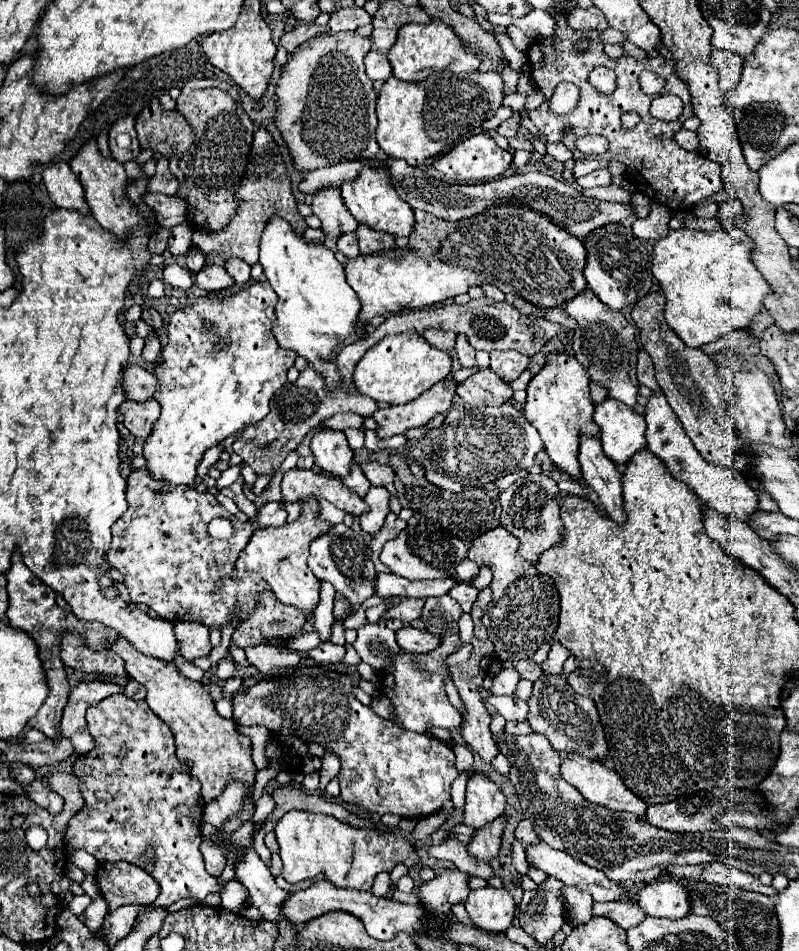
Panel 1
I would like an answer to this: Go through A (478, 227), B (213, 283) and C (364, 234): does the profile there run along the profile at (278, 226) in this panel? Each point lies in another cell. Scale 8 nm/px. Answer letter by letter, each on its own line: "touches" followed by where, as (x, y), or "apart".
A: touches (357, 297)
B: apart
C: apart

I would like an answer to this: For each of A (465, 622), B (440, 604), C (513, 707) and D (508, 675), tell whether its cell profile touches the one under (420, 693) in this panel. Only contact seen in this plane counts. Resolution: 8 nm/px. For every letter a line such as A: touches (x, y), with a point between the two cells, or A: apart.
A: touches (460, 642)
B: touches (449, 633)
C: apart
D: apart

